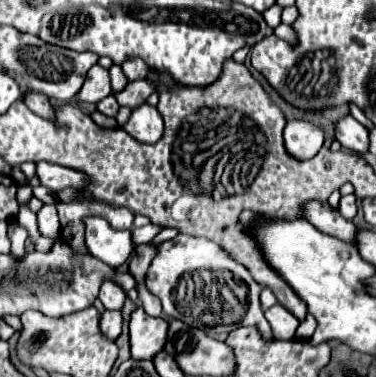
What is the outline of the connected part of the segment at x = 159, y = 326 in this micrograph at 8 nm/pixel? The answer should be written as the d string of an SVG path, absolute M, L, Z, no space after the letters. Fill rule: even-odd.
M142 308L130 314L130 350L134 360L152 360L166 344L168 322L148 316Z

